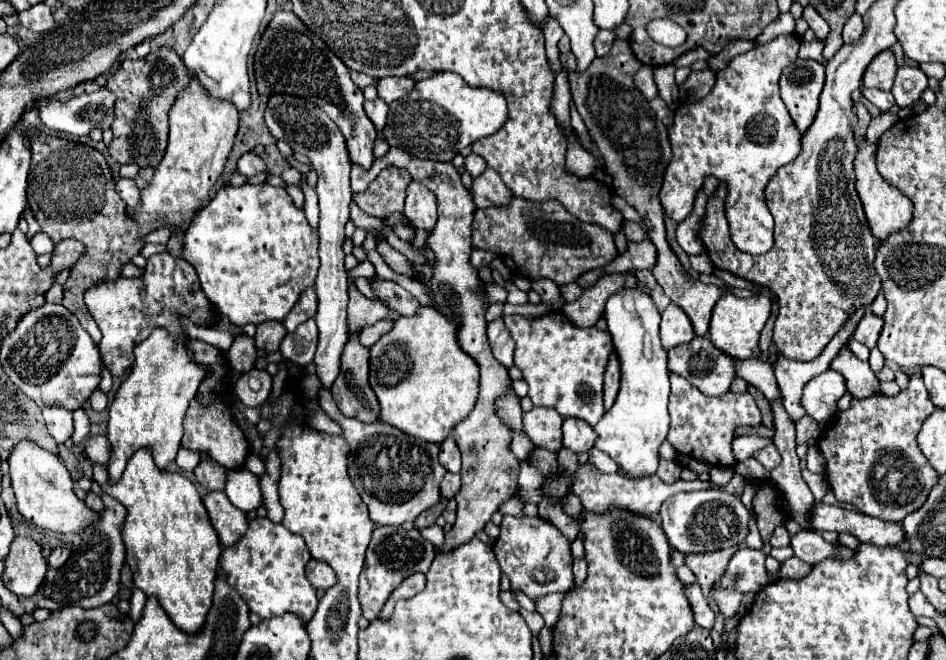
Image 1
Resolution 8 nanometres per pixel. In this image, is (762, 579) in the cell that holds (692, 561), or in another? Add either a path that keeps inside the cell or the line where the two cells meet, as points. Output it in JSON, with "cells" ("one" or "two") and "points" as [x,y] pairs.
{"cells":"two","points":[[712,588],[725,575],[729,561],[739,550],[739,546]]}

